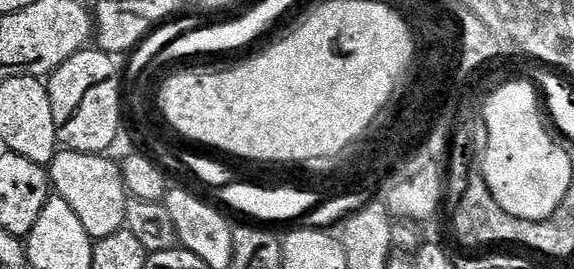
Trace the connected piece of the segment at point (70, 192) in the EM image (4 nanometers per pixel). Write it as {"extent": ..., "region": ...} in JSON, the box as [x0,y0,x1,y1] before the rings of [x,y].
{"extent":[48,148,126,240],"region":[[[62,148],[55,153],[48,167],[53,193],[76,212],[91,240],[112,236],[126,224],[126,183],[122,181],[119,163],[108,157],[105,153],[85,154]]]}

